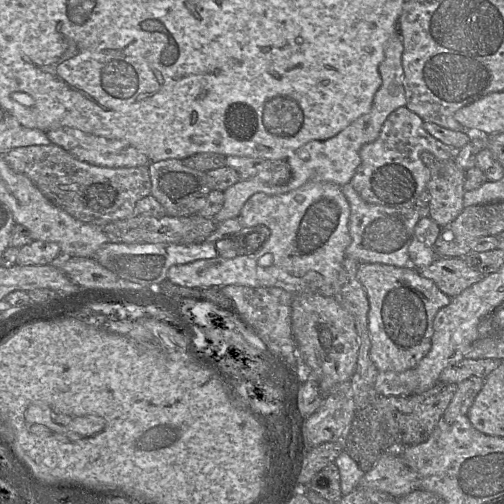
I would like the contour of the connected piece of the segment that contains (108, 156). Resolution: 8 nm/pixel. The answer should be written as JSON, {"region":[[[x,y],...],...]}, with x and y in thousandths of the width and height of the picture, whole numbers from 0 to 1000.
{"region":[[[121,252],[91,264],[111,286],[159,319],[206,331],[292,329],[296,313],[256,284],[169,264],[143,252]]]}

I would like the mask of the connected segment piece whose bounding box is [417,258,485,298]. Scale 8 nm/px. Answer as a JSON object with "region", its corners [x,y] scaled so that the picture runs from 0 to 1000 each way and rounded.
{"region":[[[869,512],[855,526],[827,536],[893,591],[911,585],[962,550],[935,532],[921,512]]]}

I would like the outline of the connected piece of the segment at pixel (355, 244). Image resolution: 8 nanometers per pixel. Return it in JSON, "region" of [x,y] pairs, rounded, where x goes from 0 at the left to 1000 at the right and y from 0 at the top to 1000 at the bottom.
{"region":[[[698,365],[677,371],[694,407],[692,464],[696,482],[687,492],[685,508],[714,522],[752,522],[786,530],[815,526],[810,490],[817,478],[825,444],[845,419],[827,407],[813,413],[780,413],[724,401],[704,379]]]}

